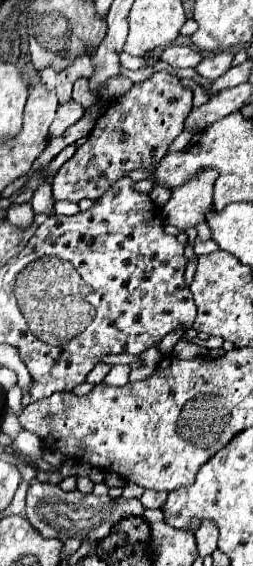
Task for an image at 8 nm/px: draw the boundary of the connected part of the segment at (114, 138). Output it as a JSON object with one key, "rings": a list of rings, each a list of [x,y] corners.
{"rings":[[[165,70],[133,84],[129,92],[107,106],[107,110],[97,118],[87,142],[59,168],[53,178],[55,200],[95,200],[111,186],[111,182],[123,178],[127,170],[159,162],[167,154],[169,144],[183,132],[183,118],[191,112],[191,100],[193,92],[183,88],[179,78]]]}

